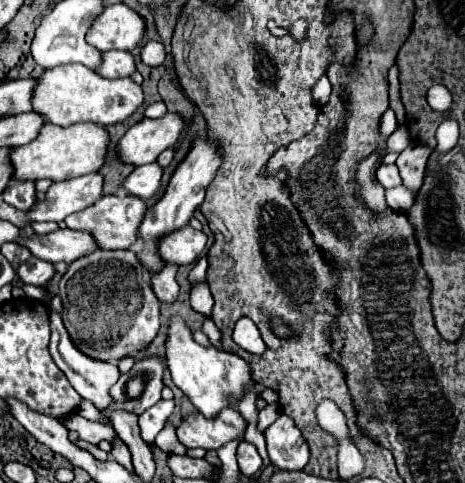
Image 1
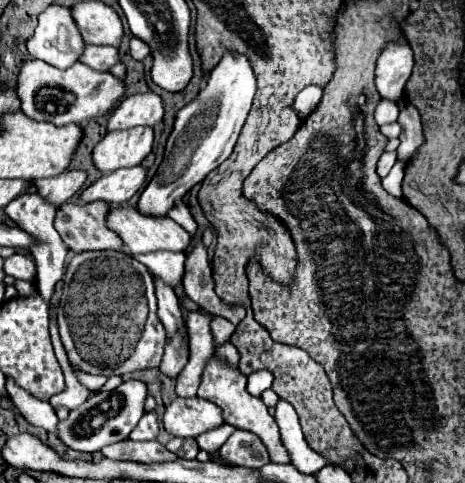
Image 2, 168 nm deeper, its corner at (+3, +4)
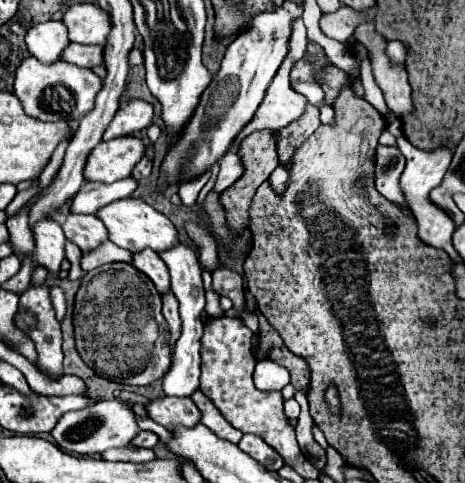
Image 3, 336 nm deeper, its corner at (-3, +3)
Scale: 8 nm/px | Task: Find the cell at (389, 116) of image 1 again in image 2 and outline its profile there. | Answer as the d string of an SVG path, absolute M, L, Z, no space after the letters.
M380 98L378 106L376 106L376 122L378 124L390 124L396 122L398 118L398 106L394 100L388 98Z

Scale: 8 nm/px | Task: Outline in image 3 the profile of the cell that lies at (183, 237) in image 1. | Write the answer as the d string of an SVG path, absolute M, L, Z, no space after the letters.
M128 197L128 199L114 201L106 207L102 207L96 215L106 225L108 233L110 233L110 241L116 243L118 247L124 247L124 249L132 251L132 253L140 253L142 249L148 249L148 247L156 253L162 253L162 251L178 245L178 229L174 227L174 223L166 215L152 209L150 205L146 205L140 199Z

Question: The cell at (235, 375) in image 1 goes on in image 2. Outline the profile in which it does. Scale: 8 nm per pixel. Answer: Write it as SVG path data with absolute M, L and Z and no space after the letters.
M154 278L154 286L156 286L156 298L158 298L158 316L164 322L164 328L168 332L168 340L170 340L170 336L182 328L182 322L184 322L182 310L178 306L178 298L176 298L172 286L168 286L160 278Z

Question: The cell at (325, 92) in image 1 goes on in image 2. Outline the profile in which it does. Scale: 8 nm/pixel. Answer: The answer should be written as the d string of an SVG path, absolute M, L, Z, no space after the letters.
M310 85L300 91L300 94L294 98L294 112L304 120L306 116L315 110L323 94L323 88L316 85Z

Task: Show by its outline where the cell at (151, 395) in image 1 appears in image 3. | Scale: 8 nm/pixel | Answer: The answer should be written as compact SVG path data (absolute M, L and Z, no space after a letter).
M110 399L110 401L98 401L80 411L70 411L56 423L56 427L52 429L52 437L62 451L78 453L78 455L96 455L96 453L104 453L106 449L126 447L140 431L132 407L134 405L130 401Z

